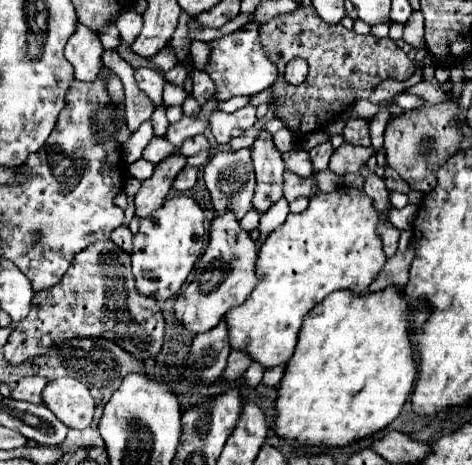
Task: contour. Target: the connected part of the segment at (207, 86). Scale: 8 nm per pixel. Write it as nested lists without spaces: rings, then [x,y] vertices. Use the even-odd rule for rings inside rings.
[[[194,70],[192,72],[192,80],[194,80],[194,88],[192,88],[192,96],[204,104],[206,98],[210,98],[214,94],[214,82],[206,76],[206,72],[202,70]]]

